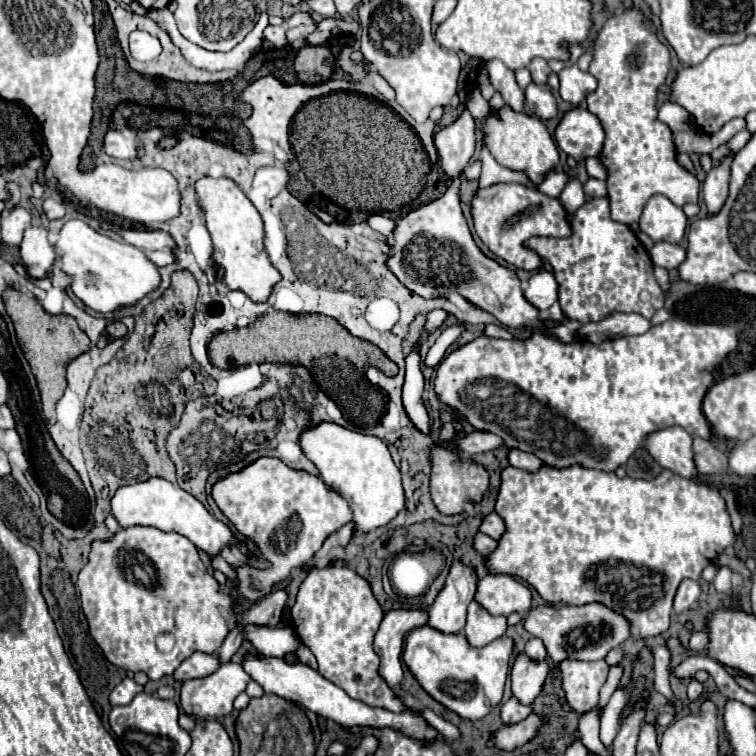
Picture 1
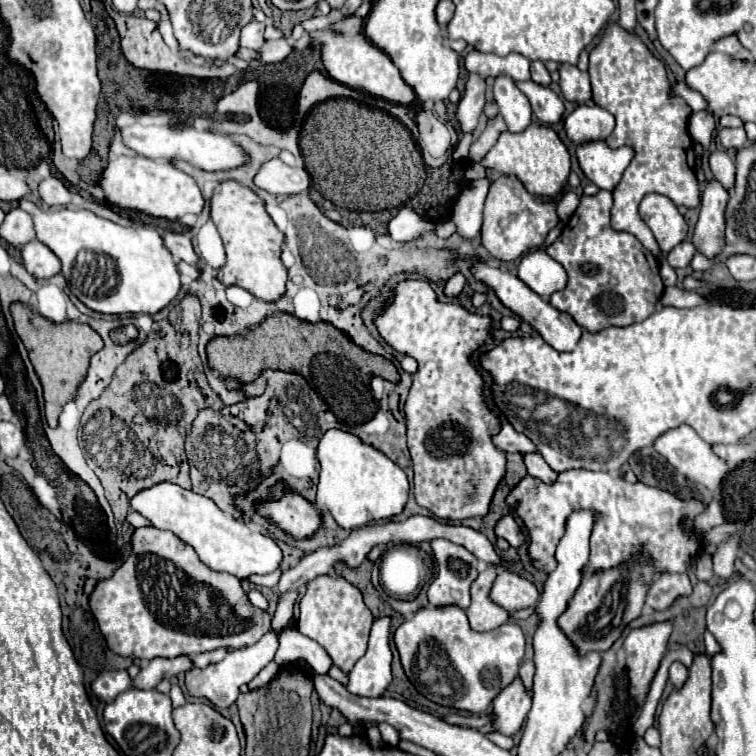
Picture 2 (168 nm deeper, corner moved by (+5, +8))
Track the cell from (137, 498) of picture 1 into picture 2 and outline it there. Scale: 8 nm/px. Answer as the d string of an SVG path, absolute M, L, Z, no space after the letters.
M159 482L151 488L139 490L131 498L131 508L145 516L155 528L171 530L175 536L191 544L201 562L209 568L229 572L237 578L247 578L251 574L269 574L279 568L279 562L283 558L281 548L273 538L267 538L259 530L221 512L213 500L193 490L185 490L173 482Z

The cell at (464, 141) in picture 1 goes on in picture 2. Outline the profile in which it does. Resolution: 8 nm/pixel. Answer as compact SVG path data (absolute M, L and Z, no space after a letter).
M471 74L465 86L465 94L457 104L457 122L463 134L475 130L479 116L483 112L483 104L485 104L485 82L479 76Z

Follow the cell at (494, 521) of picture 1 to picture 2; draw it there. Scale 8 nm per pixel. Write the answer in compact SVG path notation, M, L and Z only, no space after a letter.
M503 516L497 524L495 524L495 534L505 538L513 548L519 548L521 544L525 544L525 536L519 528L519 524L515 522L513 516Z

